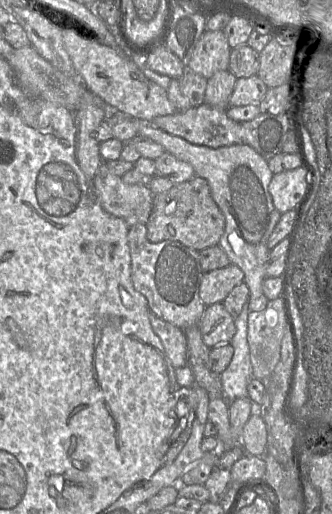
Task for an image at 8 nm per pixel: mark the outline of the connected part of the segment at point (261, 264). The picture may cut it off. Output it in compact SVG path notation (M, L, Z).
M138 120L138 134L150 138L178 159L188 162L197 176L206 179L214 201L225 216L225 231L218 244L231 263L244 272L244 283L249 287L249 312L264 310L270 301L263 293L263 281L267 278L266 262L270 254L267 242L282 215L275 208L269 192L274 173L268 161L247 144L218 148L196 145L147 121Z

